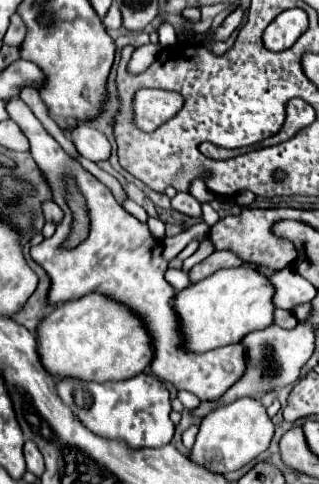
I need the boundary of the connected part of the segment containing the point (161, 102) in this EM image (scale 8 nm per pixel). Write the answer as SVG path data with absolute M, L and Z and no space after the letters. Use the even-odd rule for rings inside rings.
M141 89L135 99L135 123L143 131L155 131L183 107L183 97L175 91Z

